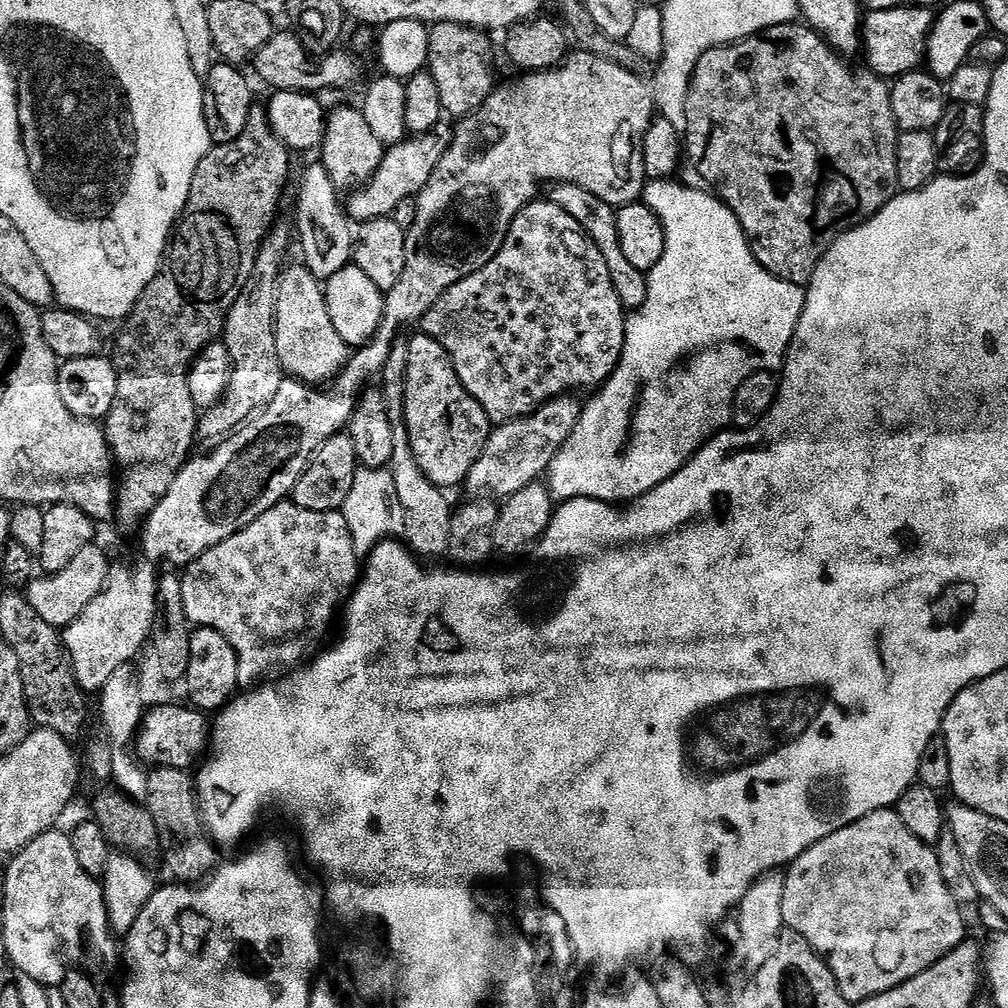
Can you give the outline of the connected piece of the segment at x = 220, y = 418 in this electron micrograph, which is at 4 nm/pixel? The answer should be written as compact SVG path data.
M277 227L269 232L267 240L260 248L256 259L256 265L252 271L250 282L242 290L242 294L234 302L224 318L224 330L222 343L232 359L232 373L228 379L228 385L224 396L214 405L213 408L203 409L196 426L196 440L199 443L215 446L221 441L228 439L241 424L251 420L253 415L266 407L278 394L278 386L286 379L285 373L280 367L278 358L278 346L276 345L276 285L280 283L280 273L285 267L284 255L288 252L288 232L284 228Z

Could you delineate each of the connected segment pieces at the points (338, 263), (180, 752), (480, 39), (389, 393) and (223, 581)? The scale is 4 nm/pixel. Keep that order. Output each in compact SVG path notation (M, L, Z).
M319 162L313 164L313 168L306 169L300 180L296 228L300 231L300 248L304 251L303 267L309 268L317 280L326 282L334 274L338 274L338 270L353 263L354 228L342 207L342 200L339 200L341 197L338 195L338 189L334 182L330 182L324 165Z
M156 704L145 711L134 741L134 755L141 765L188 770L203 754L204 748L206 752L210 744L209 717L191 706L181 704Z
M433 24L429 34L426 70L438 82L438 98L450 117L469 116L490 98L498 81L492 77L492 44L489 33L465 24Z
M401 336L390 346L390 356L386 358L386 366L380 371L378 387L386 402L386 415L390 418L390 430L394 434L394 458L390 471L394 478L394 487L398 490L398 502L402 502L404 515L403 539L407 547L417 557L428 562L436 562L439 556L448 556L450 546L450 522L454 511L448 505L445 489L439 488L430 478L422 474L418 460L414 458L414 450L410 450L410 438L404 421L404 391L406 390L406 366L410 366L409 337Z
M285 502L275 504L270 510L266 510L266 514L254 518L254 522L250 522L250 526L246 526L242 530L238 530L238 534L226 538L226 542L218 542L218 546L206 550L206 554L199 556L193 564L187 565L182 572L182 602L186 605L186 618L189 624L196 628L218 630L218 634L222 634L222 638L226 638L226 642L230 642L230 646L234 648L238 656L238 682L241 686L252 686L257 682L267 681L277 674L287 673L289 670L303 665L306 657L315 653L325 643L325 641L323 642L324 635L327 634L328 627L332 624L332 619L335 616L337 619L338 609L352 595L361 572L362 560L361 557L356 555L354 550L354 538L350 534L350 526L346 526L346 518L343 511L319 512L318 510L302 510L302 506Z

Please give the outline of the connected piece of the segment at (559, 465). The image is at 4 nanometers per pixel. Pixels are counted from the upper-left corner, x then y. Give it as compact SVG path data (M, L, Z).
M648 180L644 186L642 202L662 222L666 236L666 250L658 266L654 266L652 272L647 273L648 289L646 290L646 302L635 309L624 322L624 345L622 346L622 358L614 370L614 374L606 383L601 384L596 396L589 404L585 403L580 410L578 426L574 426L574 434L566 438L566 442L558 450L554 462L549 466L546 473L548 492L553 501L563 502L574 498L590 498L601 500L607 504L617 506L625 502L637 500L639 496L645 496L654 486L666 482L703 446L707 440L712 439L717 432L723 432L732 424L732 403L734 394L746 378L755 372L776 372L783 369L784 360L788 357L788 347L794 338L794 330L798 330L798 318L802 318L804 309L805 289L798 284L791 284L785 280L779 280L774 274L770 274L754 258L752 247L744 236L742 226L738 218L724 204L719 196L711 191L703 192L687 188L684 183L671 180Z

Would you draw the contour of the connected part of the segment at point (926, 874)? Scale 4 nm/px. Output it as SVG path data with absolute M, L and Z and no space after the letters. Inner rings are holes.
M892 808L874 810L870 814L866 814L866 818L858 818L858 822L830 834L830 838L822 838L822 842L810 846L797 860L787 865L783 877L782 918L785 929L802 934L802 938L806 938L808 945L826 961L829 970L838 982L838 990L842 994L842 998L846 998L849 1005L858 1006L863 1000L874 994L894 990L894 986L914 978L914 974L922 974L922 970L930 970L930 966L934 966L934 962L938 962L946 954L950 954L950 950L954 950L959 944L965 943L964 914L958 906L958 902L954 902L954 894L950 894L950 890L946 890L946 882L942 882L942 866L938 866L935 847L931 844L923 844L921 840L914 838L914 834L910 834L910 830L906 830L902 818L898 818L898 814Z

